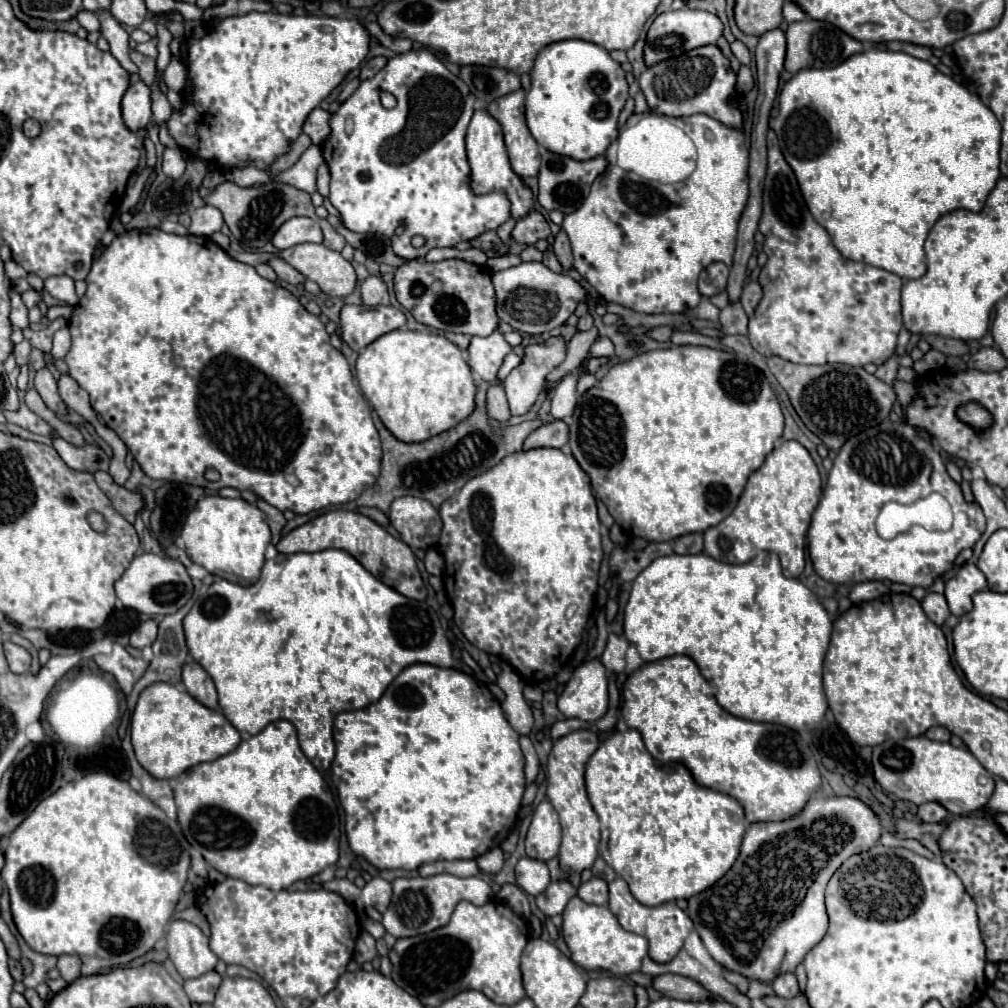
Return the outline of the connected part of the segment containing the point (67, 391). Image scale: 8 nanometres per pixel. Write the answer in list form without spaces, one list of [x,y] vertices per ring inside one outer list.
[[[61,376],[59,378],[59,394],[63,398],[63,402],[67,404],[67,408],[71,408],[73,412],[81,414],[85,420],[89,420],[95,428],[99,428],[99,422],[95,418],[93,408],[89,406],[89,394],[85,390],[81,390],[77,386],[77,382],[71,376]]]

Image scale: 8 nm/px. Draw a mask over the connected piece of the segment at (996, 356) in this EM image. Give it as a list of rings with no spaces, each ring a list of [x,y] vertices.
[[[981,348],[977,354],[973,354],[967,362],[967,368],[975,368],[981,372],[995,372],[1007,366],[1007,360],[997,348]]]

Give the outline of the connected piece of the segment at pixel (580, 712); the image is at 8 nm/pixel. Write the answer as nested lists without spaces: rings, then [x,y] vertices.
[[[587,660],[565,684],[557,708],[565,718],[597,722],[607,712],[607,702],[607,672],[599,660]]]

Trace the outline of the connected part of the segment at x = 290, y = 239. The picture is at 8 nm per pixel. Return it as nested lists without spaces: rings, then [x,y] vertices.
[[[295,216],[295,218],[289,218],[275,232],[271,242],[275,244],[277,250],[285,250],[285,248],[291,248],[301,242],[321,242],[321,240],[323,240],[323,234],[315,220],[311,220],[307,216]]]

